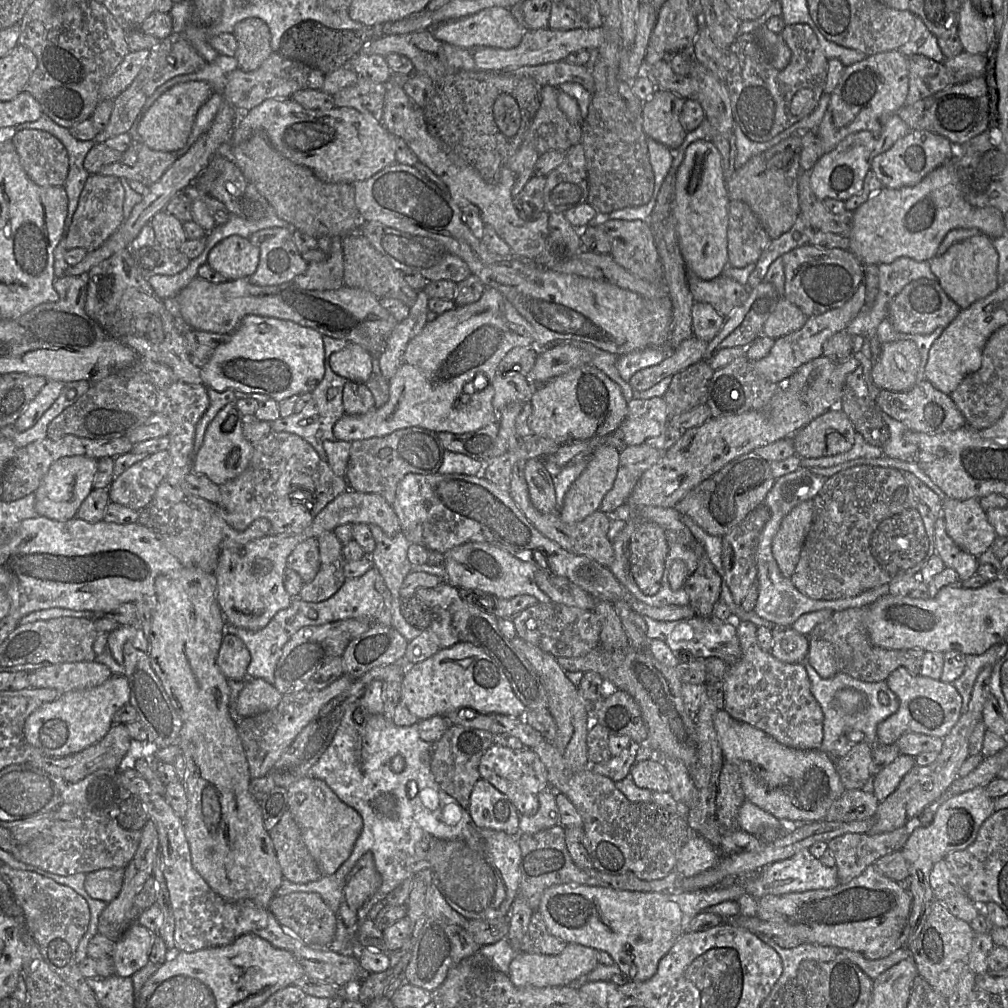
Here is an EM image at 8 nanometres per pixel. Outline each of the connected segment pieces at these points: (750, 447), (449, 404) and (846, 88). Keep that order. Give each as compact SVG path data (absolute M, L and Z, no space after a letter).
M851 355L842 363L835 363L825 356L813 359L799 367L772 397L765 410L751 410L741 414L710 418L701 426L687 429L680 439L664 453L664 456L646 470L631 492L627 504L633 508L654 506L674 507L692 489L710 478L734 459L753 452L781 439L792 439L793 435L825 412L837 408L846 386L846 377L860 365Z
M486 287L481 298L471 304L456 306L433 321L409 343L402 364L389 380L389 399L381 407L359 415L344 414L333 427L336 440L353 442L388 435L396 430L422 427L436 433L463 434L474 432L491 423L499 423L493 408L493 381L498 366L515 347L534 346L534 327L497 289Z
M900 50L876 53L846 66L839 83L830 94L827 110L816 129L822 142L822 154L832 151L849 134L860 131L880 134L887 121L905 105L908 90L908 57Z

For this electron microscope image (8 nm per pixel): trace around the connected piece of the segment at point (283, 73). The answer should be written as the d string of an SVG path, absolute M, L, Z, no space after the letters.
M273 52L259 68L254 71L244 71L240 68L232 71L227 77L227 85L222 91L225 99L234 106L238 112L248 111L260 105L267 99L286 99L300 90L322 90L328 74L304 62L290 59Z

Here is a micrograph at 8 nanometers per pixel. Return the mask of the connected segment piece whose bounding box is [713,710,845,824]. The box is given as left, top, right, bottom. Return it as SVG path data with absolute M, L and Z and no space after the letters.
M717 710L713 724L724 759L737 766L745 800L773 815L786 824L823 821L830 807L844 793L836 768L836 760L821 750L800 750L784 746L764 731L731 717L725 710Z

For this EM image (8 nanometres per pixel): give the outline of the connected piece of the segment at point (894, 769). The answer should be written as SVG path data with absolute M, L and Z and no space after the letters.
M899 755L890 765L875 770L872 762L873 794L881 802L893 793L903 777L916 766L915 757Z

